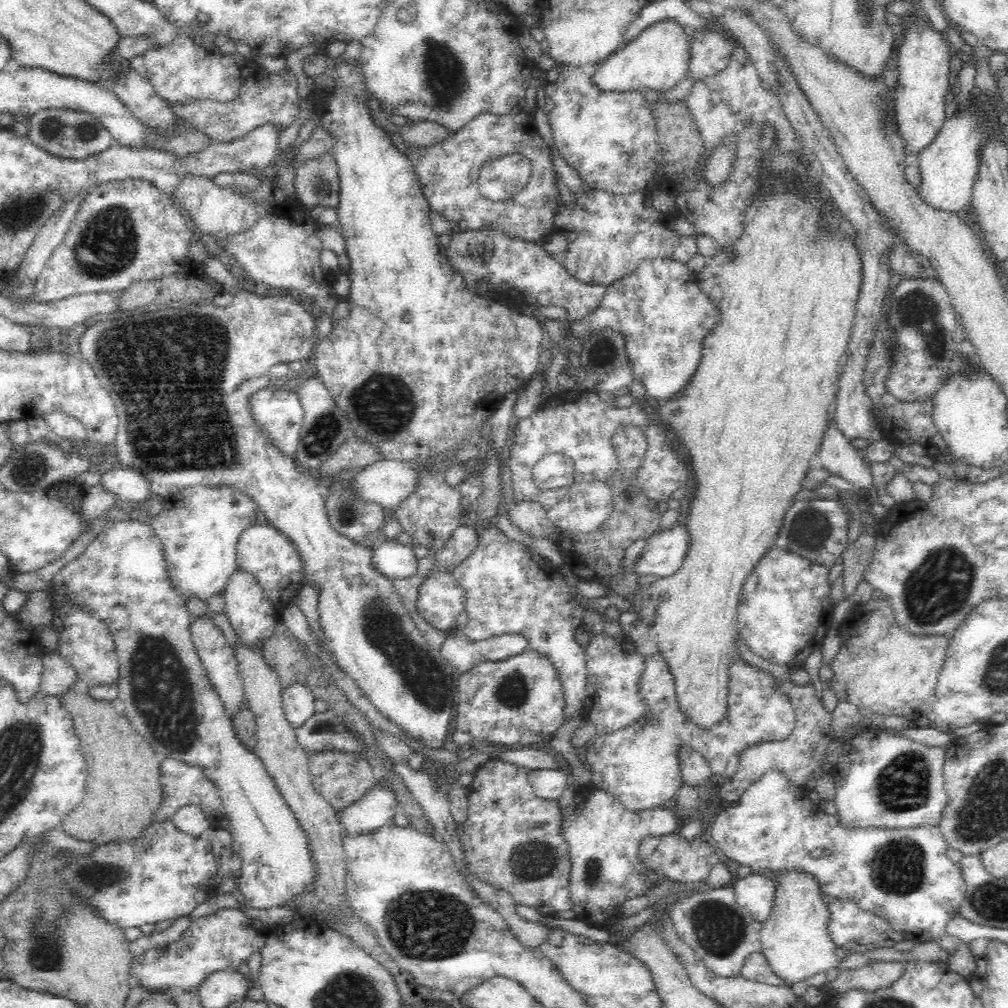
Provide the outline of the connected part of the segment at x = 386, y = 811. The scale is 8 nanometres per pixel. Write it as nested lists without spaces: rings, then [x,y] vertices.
[[[379,784],[368,796],[350,806],[339,817],[340,822],[347,828],[348,835],[356,836],[391,823],[392,816],[398,811],[393,794]]]

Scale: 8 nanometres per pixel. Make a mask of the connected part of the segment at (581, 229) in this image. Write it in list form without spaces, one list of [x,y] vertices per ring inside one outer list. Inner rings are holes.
[[[591,189],[588,194],[577,195],[575,209],[568,209],[566,206],[562,210],[564,211],[556,216],[556,228],[557,231],[564,232],[568,241],[570,241],[570,244],[568,244],[569,251],[562,262],[575,278],[587,284],[612,285],[618,280],[630,276],[632,272],[638,269],[640,264],[646,261],[673,258],[686,262],[693,252],[695,236],[688,239],[681,234],[674,233],[672,229],[668,229],[672,220],[666,214],[662,214],[660,210],[656,210],[654,206],[646,206],[646,198],[644,198],[643,192],[615,195],[610,192]]]

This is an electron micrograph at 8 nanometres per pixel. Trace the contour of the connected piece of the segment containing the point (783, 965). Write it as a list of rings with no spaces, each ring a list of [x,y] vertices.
[[[783,867],[776,871],[773,882],[771,909],[760,931],[761,949],[776,973],[790,986],[798,980],[810,978],[836,966],[836,944],[829,931],[832,911],[828,906],[829,897],[825,894],[820,880],[804,867]]]

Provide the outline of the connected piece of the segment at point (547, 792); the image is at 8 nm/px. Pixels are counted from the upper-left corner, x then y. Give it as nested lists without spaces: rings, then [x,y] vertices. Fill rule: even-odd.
[[[528,769],[532,791],[543,799],[559,799],[570,785],[570,777],[562,770]]]

